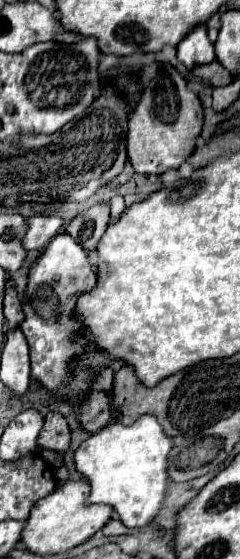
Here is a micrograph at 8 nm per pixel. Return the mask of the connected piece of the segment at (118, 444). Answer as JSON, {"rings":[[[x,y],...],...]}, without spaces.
{"rings":[[[152,414],[140,416],[134,424],[126,426],[114,422],[92,434],[76,450],[76,468],[90,482],[92,492],[88,502],[102,502],[114,506],[118,518],[128,526],[148,526],[162,510],[168,498],[168,458],[174,448],[172,436],[164,432]]]}

